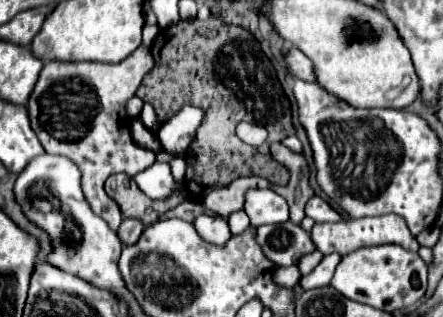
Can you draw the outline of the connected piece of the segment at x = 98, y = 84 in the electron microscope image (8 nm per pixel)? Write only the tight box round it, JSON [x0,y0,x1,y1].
[28,46,156,230]

